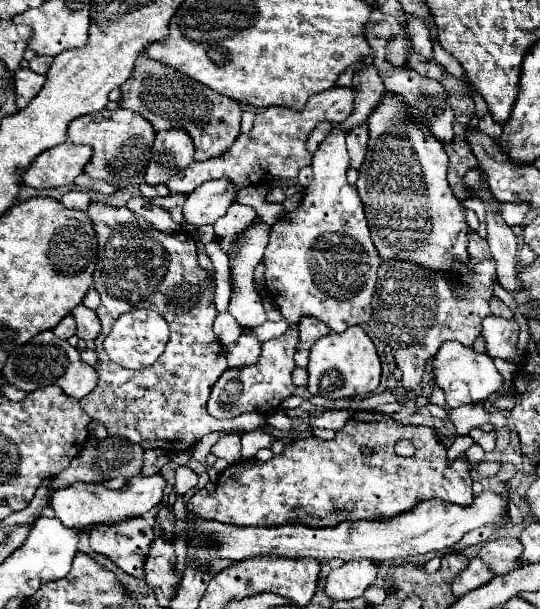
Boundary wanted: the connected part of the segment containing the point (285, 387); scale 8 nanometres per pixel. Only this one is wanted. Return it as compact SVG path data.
M287 328L287 332L275 340L263 342L263 352L257 364L239 370L225 370L221 380L213 386L213 392L207 402L207 412L215 418L235 418L245 412L261 412L273 414L279 404L295 392L295 384L291 382L291 372L295 368L293 354L297 352L299 332L297 328Z

